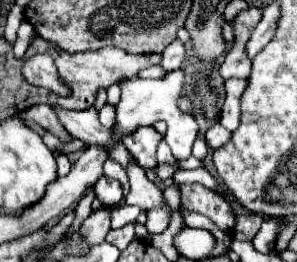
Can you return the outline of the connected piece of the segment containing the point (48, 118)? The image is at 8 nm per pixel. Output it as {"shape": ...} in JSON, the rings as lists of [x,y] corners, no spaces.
{"shape":[[[46,104],[32,106],[32,108],[24,110],[24,112],[20,114],[20,118],[32,120],[32,122],[40,124],[42,128],[46,128],[48,132],[52,132],[54,136],[58,136],[58,138],[64,140],[64,142],[70,140],[70,134],[64,130],[64,126],[60,126],[60,122],[56,122],[56,110],[52,110],[52,106],[46,106]]]}

